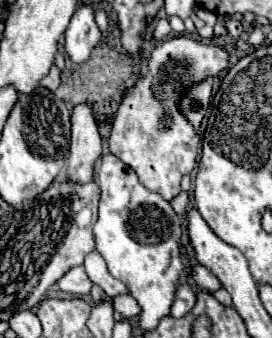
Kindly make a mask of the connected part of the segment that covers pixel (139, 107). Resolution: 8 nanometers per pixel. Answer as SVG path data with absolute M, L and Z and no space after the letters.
M176 36L162 42L150 54L150 70L142 74L132 90L126 92L108 138L110 152L138 174L138 180L164 200L180 194L180 178L196 166L200 138L176 108L182 90L208 76L220 74L228 66L228 52L214 44Z

